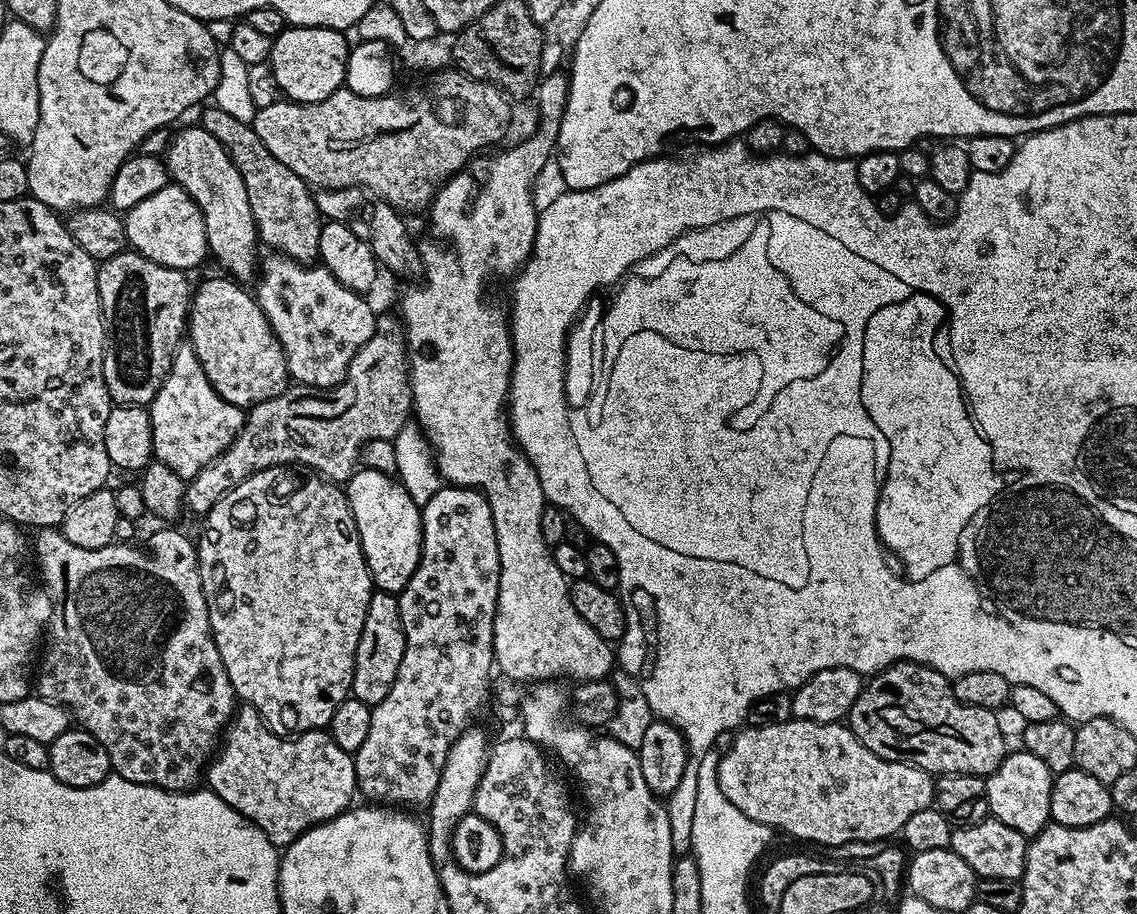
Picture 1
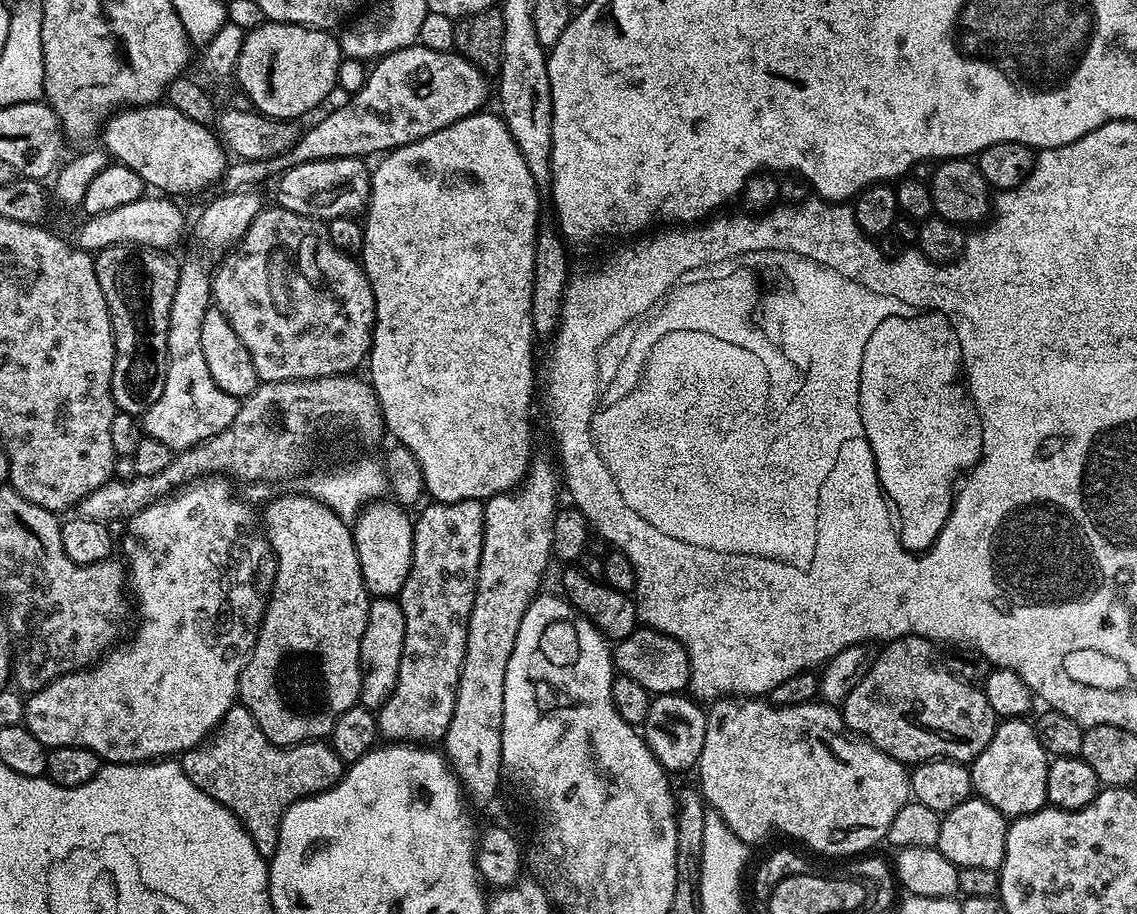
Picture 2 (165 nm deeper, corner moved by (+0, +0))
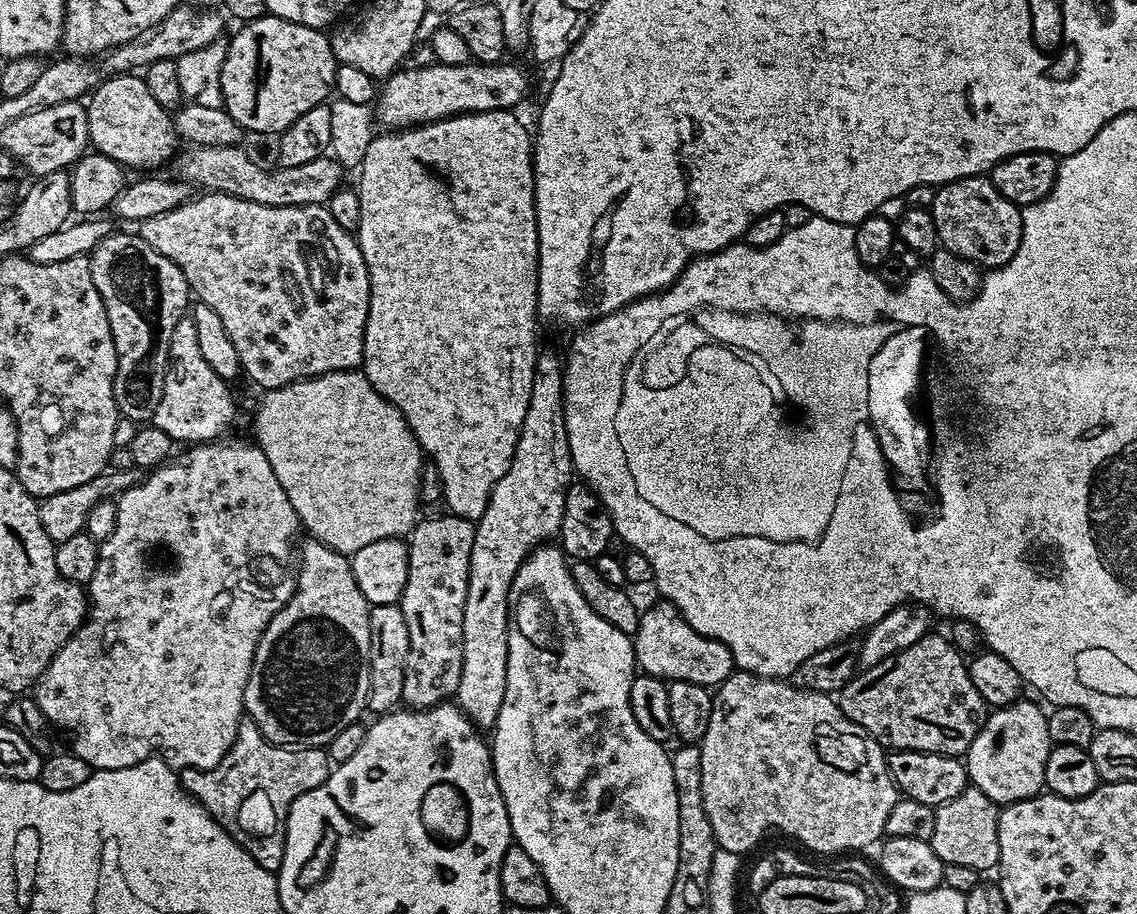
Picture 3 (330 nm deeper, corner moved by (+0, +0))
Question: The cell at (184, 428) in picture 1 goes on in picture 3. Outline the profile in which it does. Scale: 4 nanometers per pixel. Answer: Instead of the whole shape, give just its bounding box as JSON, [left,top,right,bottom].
[151,314,236,446]

